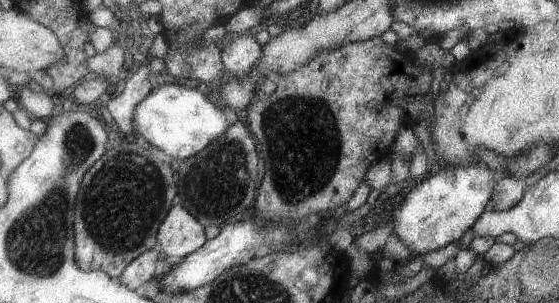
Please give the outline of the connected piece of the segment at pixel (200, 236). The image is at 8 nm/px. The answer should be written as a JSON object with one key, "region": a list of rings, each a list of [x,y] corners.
{"region":[[[182,203],[172,207],[158,233],[158,243],[164,247],[164,253],[180,259],[200,251],[208,241],[202,221],[198,221],[198,217],[194,217],[194,213],[190,213]]]}

